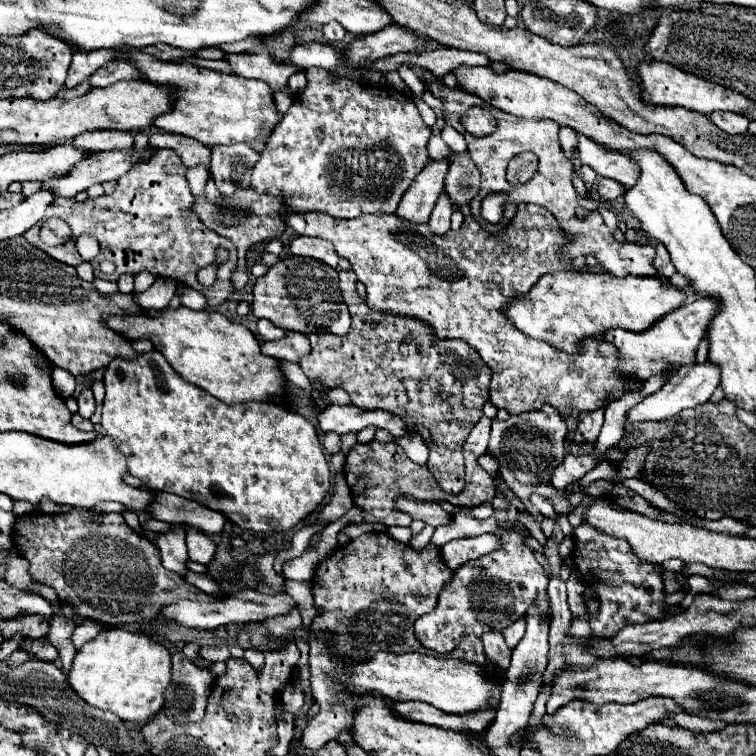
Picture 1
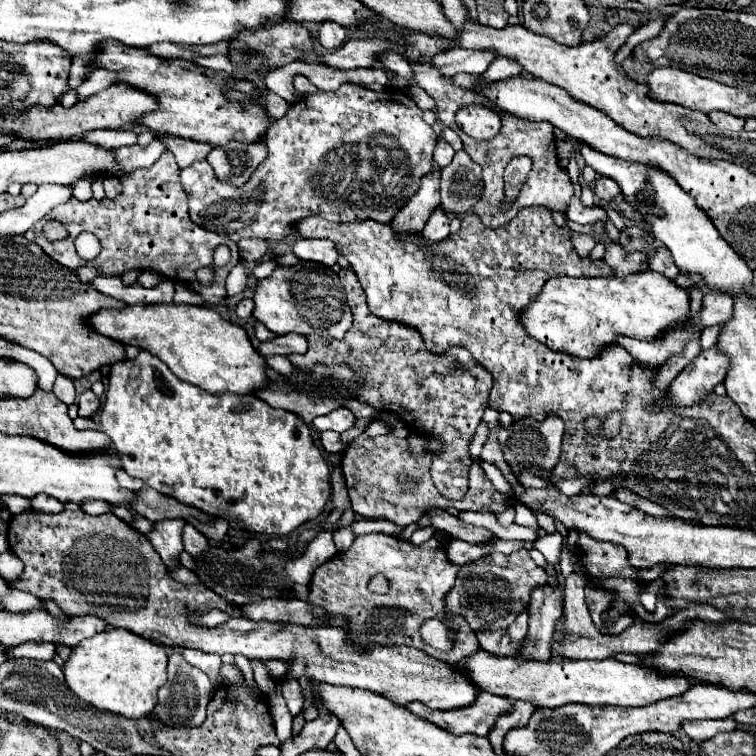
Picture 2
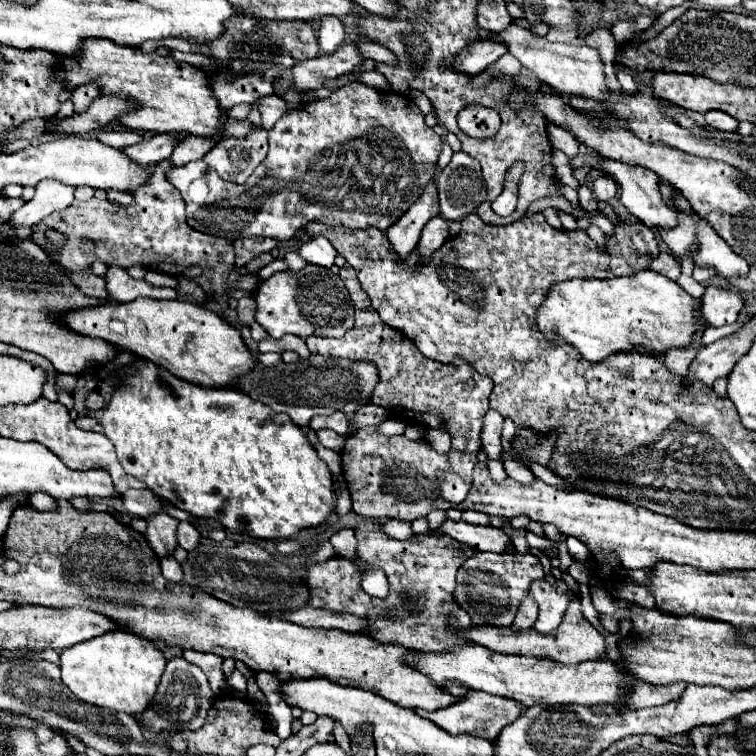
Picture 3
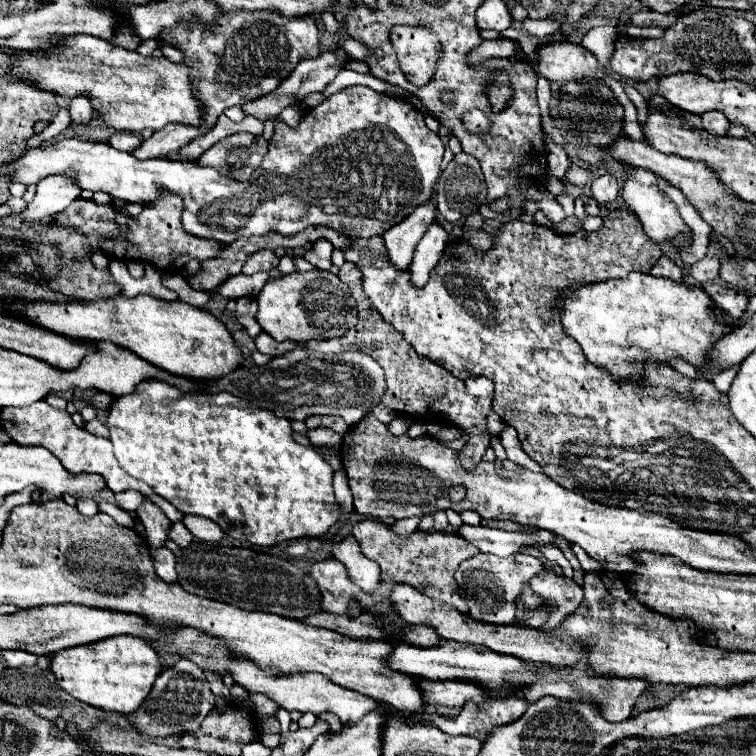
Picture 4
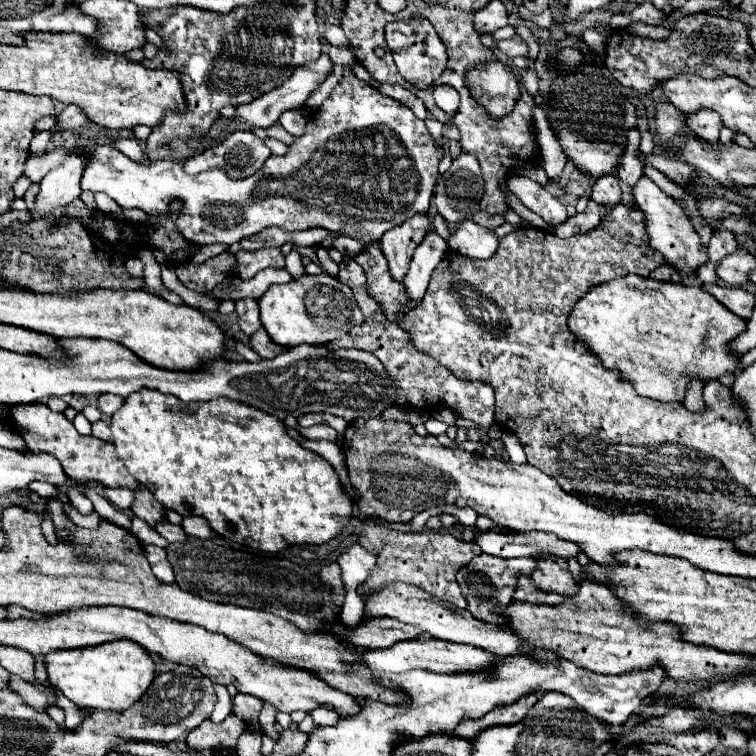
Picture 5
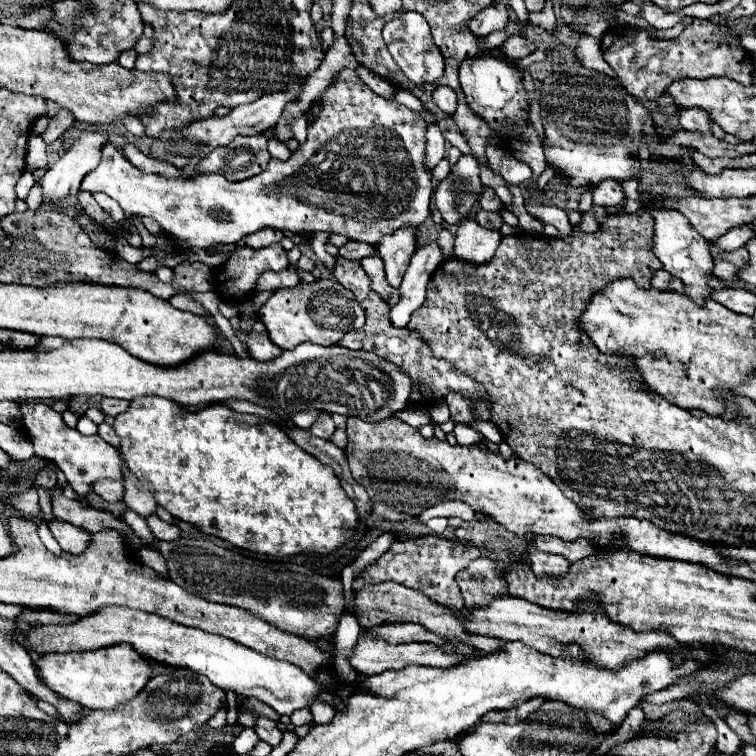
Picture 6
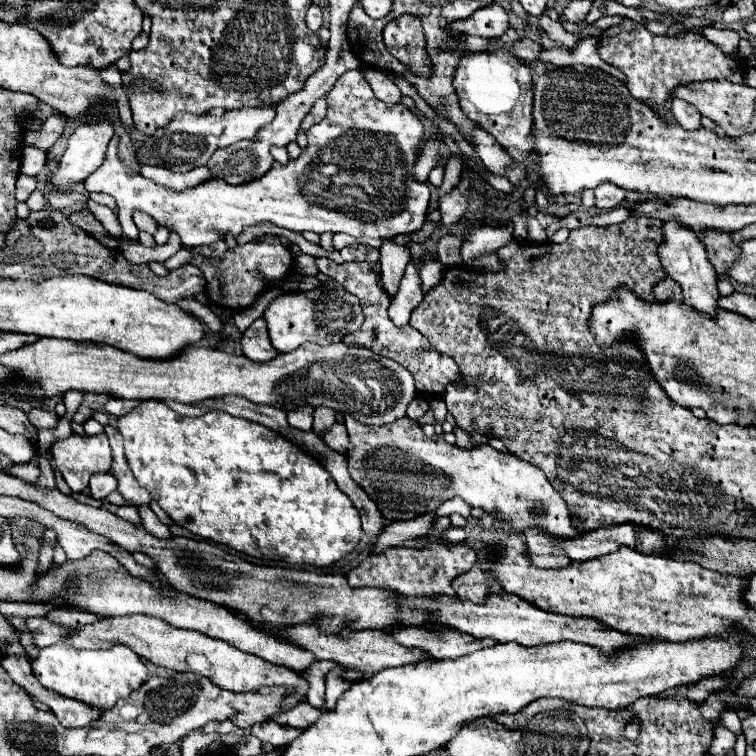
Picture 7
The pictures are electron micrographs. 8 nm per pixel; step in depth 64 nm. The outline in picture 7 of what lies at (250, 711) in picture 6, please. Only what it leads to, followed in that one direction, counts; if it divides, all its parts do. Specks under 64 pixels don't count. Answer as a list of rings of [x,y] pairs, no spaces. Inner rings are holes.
[[[308,702],[298,704],[294,710],[290,710],[288,714],[279,714],[272,719],[279,724],[288,724],[294,728],[308,728],[316,718],[320,718],[320,712],[314,710]]]

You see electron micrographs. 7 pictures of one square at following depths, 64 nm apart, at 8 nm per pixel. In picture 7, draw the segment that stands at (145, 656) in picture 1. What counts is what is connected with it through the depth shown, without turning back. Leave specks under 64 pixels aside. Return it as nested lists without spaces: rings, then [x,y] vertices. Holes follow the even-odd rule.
[[[118,644],[108,650],[76,650],[68,646],[42,648],[34,660],[30,660],[32,672],[44,688],[50,688],[66,698],[80,700],[92,708],[108,710],[120,698],[128,698],[148,678],[144,658],[136,656],[126,644]]]

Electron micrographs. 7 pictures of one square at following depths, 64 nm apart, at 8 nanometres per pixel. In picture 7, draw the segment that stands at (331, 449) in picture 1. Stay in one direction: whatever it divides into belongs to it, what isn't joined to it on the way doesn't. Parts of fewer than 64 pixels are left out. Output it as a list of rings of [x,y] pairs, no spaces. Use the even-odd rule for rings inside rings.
[[[316,408],[316,412],[314,412],[314,428],[312,430],[318,436],[324,436],[336,422],[334,414],[336,412],[332,412],[332,408]]]

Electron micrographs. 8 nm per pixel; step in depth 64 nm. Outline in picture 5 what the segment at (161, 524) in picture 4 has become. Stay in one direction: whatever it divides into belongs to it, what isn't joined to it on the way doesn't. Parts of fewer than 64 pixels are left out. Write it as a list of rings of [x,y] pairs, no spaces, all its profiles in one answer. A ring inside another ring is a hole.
[[[142,488],[140,492],[136,492],[132,512],[134,512],[134,516],[142,518],[150,528],[156,528],[156,524],[166,520],[162,504],[156,502],[156,498],[152,496],[152,492],[148,492],[148,488]]]

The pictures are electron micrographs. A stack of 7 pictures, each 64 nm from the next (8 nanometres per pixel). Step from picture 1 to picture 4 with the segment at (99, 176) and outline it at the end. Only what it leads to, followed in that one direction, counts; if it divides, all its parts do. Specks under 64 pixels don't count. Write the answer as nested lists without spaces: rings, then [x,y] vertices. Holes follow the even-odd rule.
[[[174,124],[174,128],[164,128],[160,132],[154,132],[152,138],[144,140],[142,146],[138,146],[132,156],[138,160],[150,160],[150,158],[166,158],[172,150],[180,150],[190,140],[202,136],[202,132],[196,132],[194,128],[184,128],[184,124]]]

